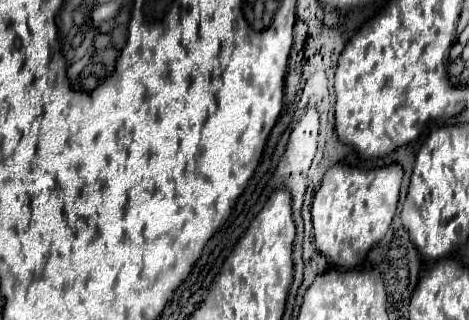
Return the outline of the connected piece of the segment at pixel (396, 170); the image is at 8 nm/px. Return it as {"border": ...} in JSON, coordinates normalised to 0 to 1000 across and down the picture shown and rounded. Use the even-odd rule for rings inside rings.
{"border":[[[736,500],[691,544],[687,581],[665,638],[670,769],[708,831],[729,844],[763,838],[785,781],[823,738],[849,644],[857,544],[861,531],[851,509],[783,531],[742,516]]]}

